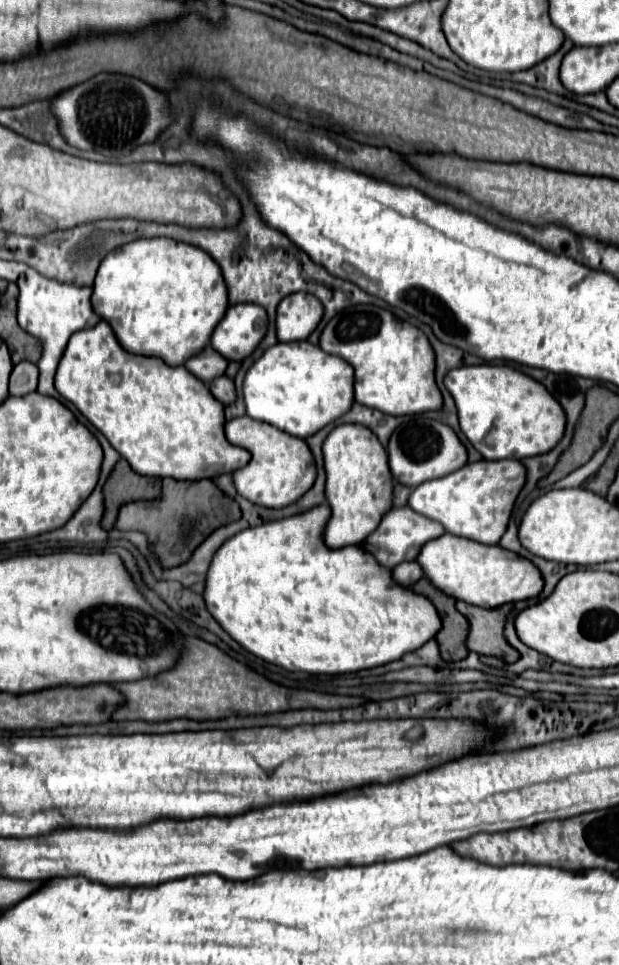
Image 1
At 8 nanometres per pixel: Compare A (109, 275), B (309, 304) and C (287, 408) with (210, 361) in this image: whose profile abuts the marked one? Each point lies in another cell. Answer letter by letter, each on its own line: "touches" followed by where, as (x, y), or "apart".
A: touches (195, 354)
B: apart
C: apart

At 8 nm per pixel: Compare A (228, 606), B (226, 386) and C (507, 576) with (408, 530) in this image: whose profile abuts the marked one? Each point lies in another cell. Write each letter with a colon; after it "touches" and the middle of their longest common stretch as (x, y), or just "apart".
A: touches (375, 557)
B: apart
C: touches (427, 542)

